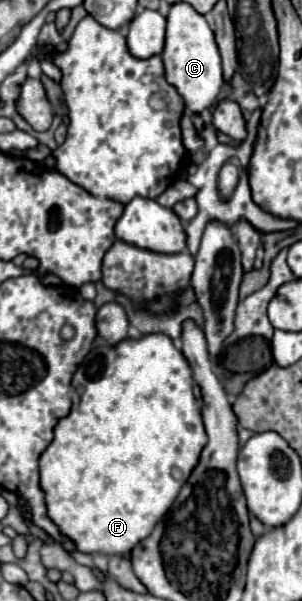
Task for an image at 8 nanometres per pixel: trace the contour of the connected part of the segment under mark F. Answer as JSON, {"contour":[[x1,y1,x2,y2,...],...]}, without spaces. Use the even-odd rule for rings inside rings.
{"contour":[[146,334,140,340,122,340,116,346,98,346,84,358,84,362,78,366,78,370,72,378,72,410,54,428,54,440,40,456,40,464,38,464,40,488,44,490,48,518,58,526,62,536,66,536,70,542,74,542,78,552,106,554,106,556,126,554,132,550,132,546,136,546,136,542,144,540,152,532,156,522,170,510,172,502,176,500,176,494,188,480,190,472,194,470,196,462,199,461,202,448,206,446,204,416,200,414,200,410,202,413,202,406,204,406,202,397,201,401,198,406,196,398,192,394,192,372,190,372,186,358,182,356,180,350,174,348,172,340,164,334]]}

